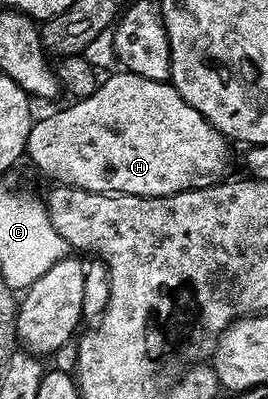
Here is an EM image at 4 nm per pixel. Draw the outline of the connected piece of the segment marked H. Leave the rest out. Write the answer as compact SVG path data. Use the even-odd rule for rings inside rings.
M118 73L112 78L104 77L87 98L72 101L72 106L47 114L32 125L25 154L41 173L48 174L52 183L73 186L76 190L136 194L146 198L200 190L228 177L232 143L212 122L205 120L197 108L190 106L170 81L158 82L136 74Z

